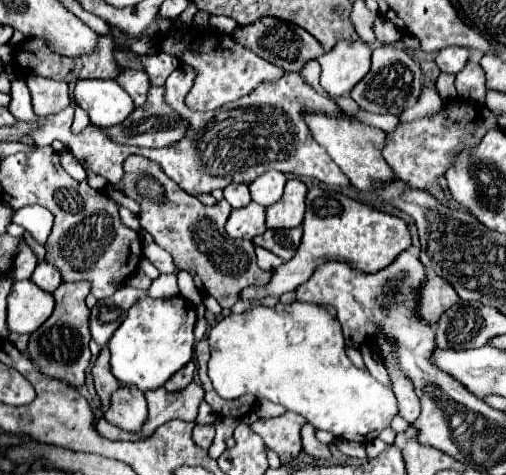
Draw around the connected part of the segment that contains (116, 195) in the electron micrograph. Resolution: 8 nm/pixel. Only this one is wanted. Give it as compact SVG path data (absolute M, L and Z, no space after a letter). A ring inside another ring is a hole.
M130 156L126 160L126 176L120 184L110 184L106 188L106 194L132 210L140 226L152 234L154 242L170 252L174 264L178 270L186 270L192 276L196 276L196 286L206 294L216 298L216 302L222 308L232 308L240 300L240 292L246 286L266 286L272 278L272 272L264 272L256 264L256 254L254 254L254 244L248 240L236 240L230 238L224 230L224 224L230 216L232 206L226 200L218 200L214 206L204 206L200 204L194 196L188 196L176 182L168 180L160 168L152 162L148 162L142 156ZM142 176L150 176L160 182L164 190L164 200L152 202L144 196L138 194L136 184Z

